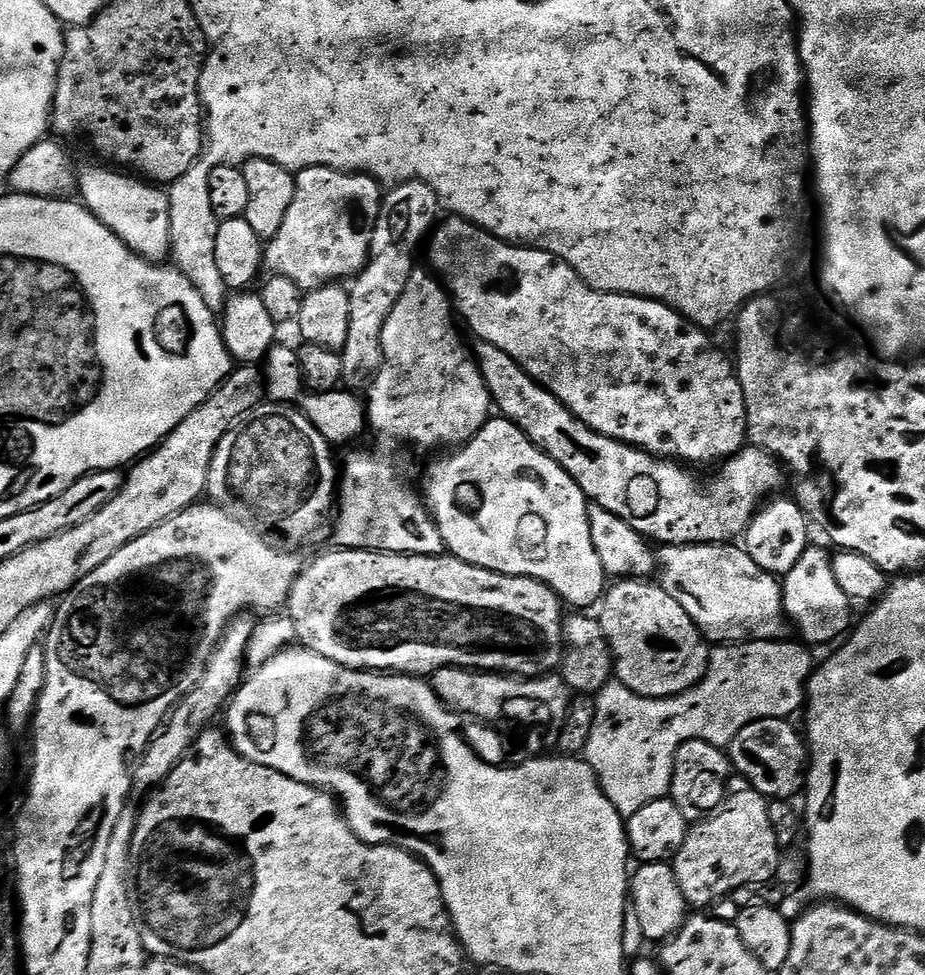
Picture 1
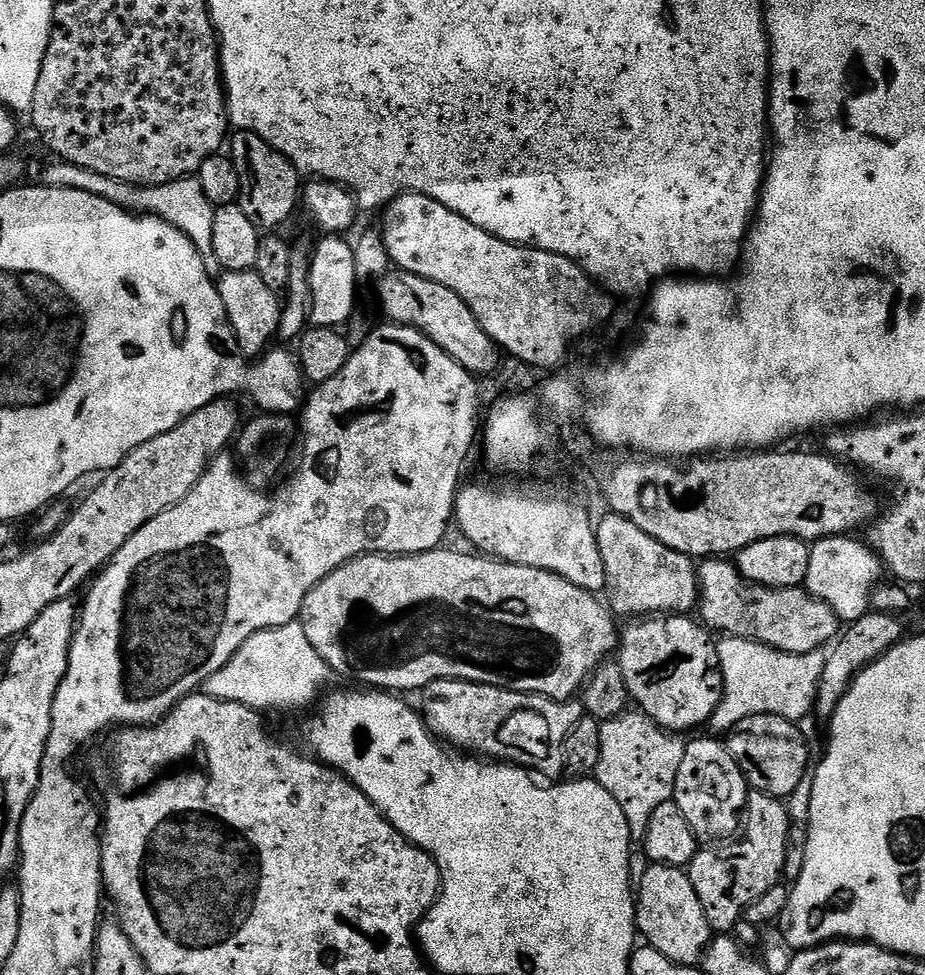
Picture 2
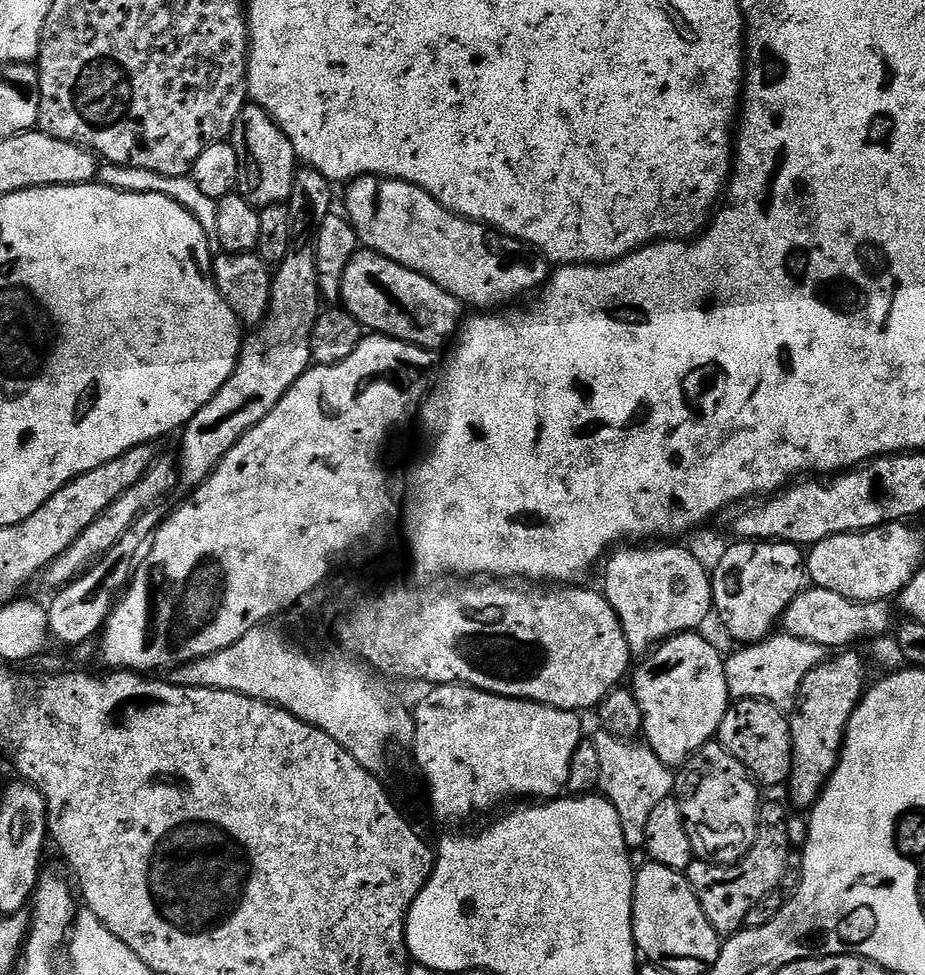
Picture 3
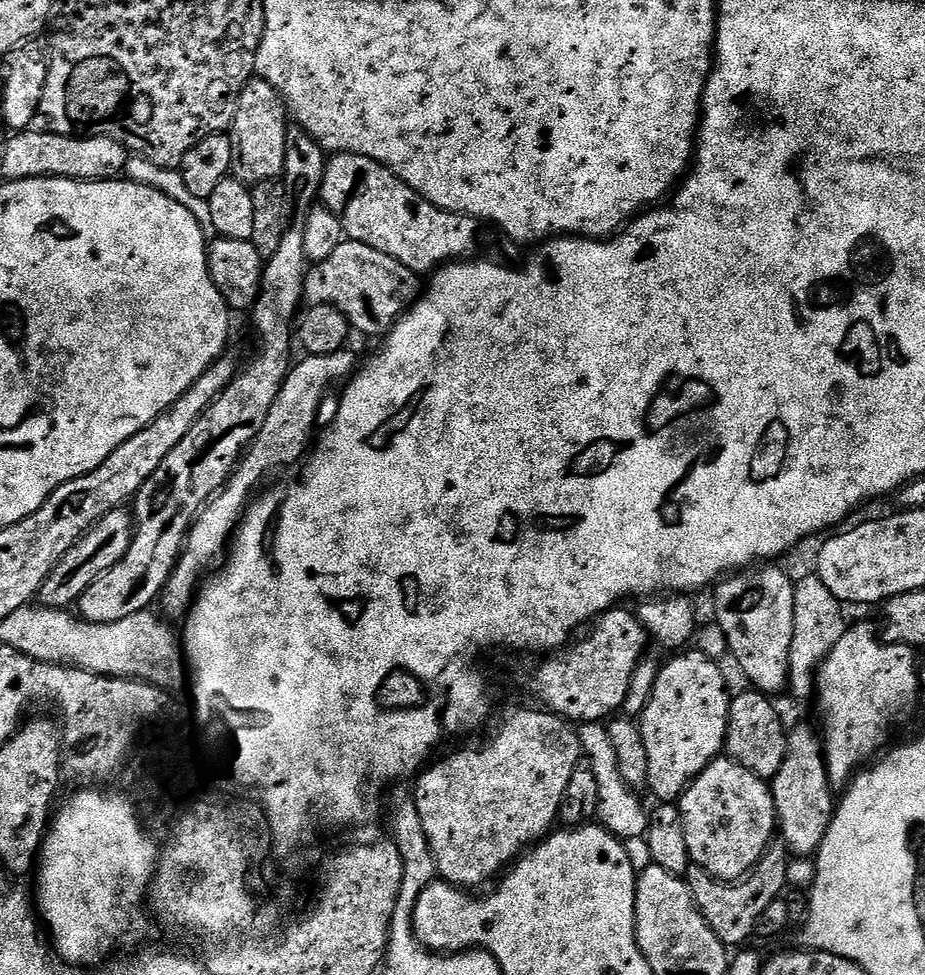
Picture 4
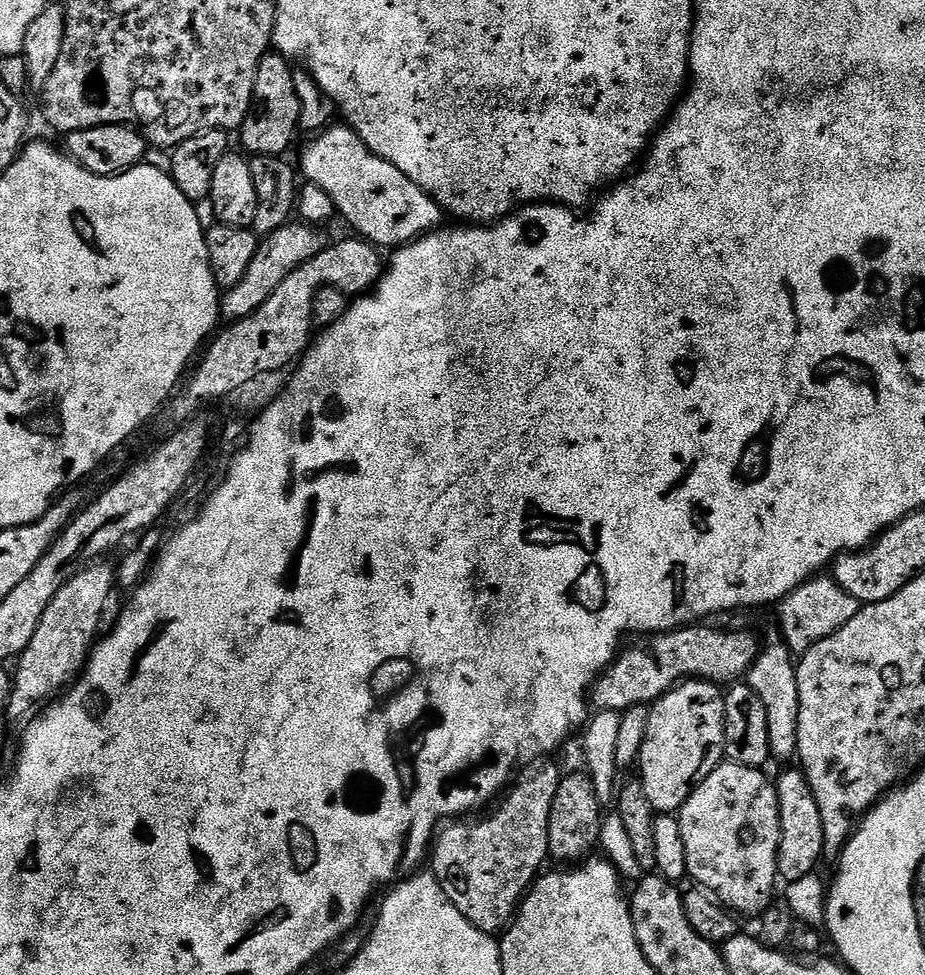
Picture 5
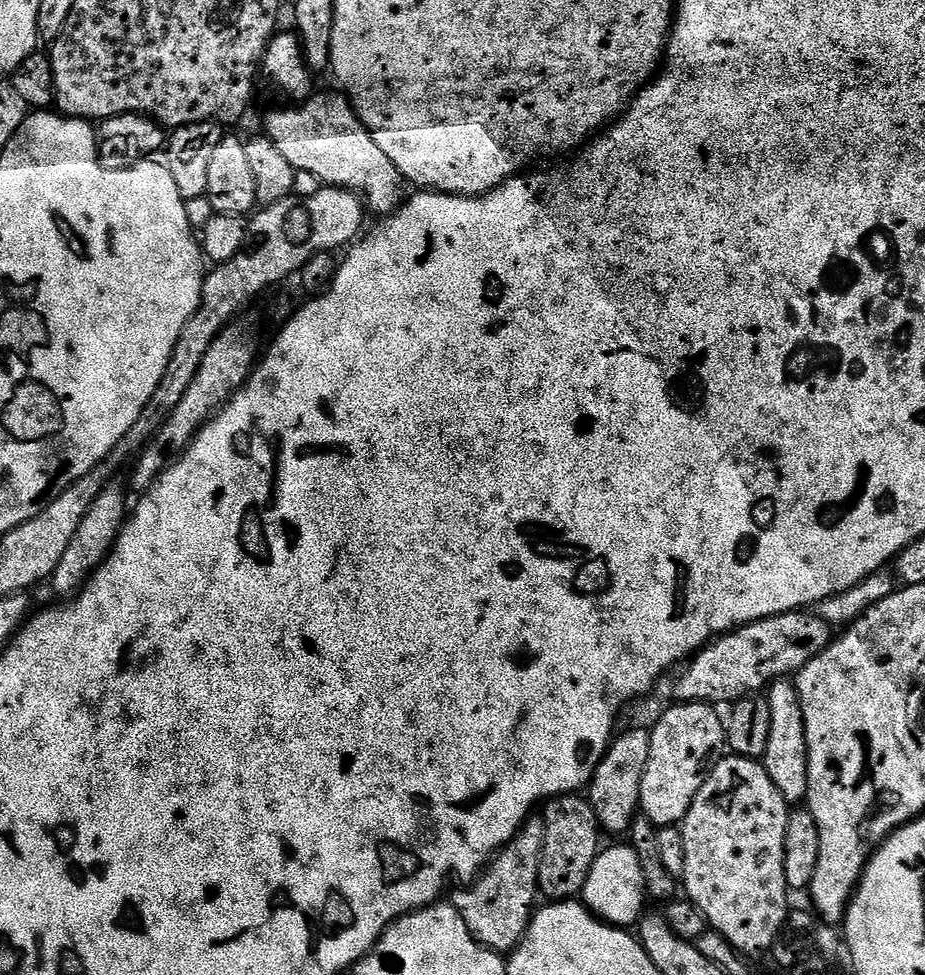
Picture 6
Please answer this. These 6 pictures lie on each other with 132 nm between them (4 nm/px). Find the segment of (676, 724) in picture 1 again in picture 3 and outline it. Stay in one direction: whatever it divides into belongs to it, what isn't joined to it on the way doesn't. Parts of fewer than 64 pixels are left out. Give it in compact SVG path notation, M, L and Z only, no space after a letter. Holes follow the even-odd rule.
M776 634L759 644L740 646L737 649L724 662L729 697L733 701L765 700L781 710L791 709L795 705L802 678L806 678L806 674L810 674L810 670L814 670L814 666L826 658L826 650L822 646L787 634ZM597 731L594 743L598 750L598 770L600 771L599 791L605 800L609 800L618 810L622 822L622 834L629 849L643 849L646 842L646 825L650 823L650 814L654 806L670 794L676 784L677 773L664 765L650 750L647 743L631 740L615 740L609 732Z

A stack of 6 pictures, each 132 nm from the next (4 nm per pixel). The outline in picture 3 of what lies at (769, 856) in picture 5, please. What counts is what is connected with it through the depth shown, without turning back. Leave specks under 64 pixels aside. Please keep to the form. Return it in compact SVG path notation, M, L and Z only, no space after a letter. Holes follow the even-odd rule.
M713 742L700 749L698 755L691 761L690 769L700 781L692 788L688 797L680 800L682 818L686 822L686 834L690 834L690 846L695 859L705 860L708 864L727 866L743 860L744 855L754 846L756 834L760 831L760 805L757 785L748 771L730 756L719 743Z

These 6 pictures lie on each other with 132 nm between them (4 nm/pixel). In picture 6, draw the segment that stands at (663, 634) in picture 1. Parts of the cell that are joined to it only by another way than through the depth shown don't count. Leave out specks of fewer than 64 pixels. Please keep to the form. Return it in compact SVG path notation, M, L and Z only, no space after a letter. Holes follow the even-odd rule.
M676 702L665 707L659 722L651 725L650 762L646 762L646 770L642 774L640 812L646 818L650 818L650 822L659 829L683 825L698 790L702 790L709 772L725 751L725 721L722 719L721 713L719 716L716 712L719 711L710 704L681 704Z

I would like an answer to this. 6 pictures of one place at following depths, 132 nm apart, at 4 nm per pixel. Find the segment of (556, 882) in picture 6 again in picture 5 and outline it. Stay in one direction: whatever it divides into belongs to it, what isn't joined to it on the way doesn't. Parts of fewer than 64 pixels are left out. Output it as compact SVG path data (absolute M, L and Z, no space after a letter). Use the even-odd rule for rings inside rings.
M587 771L572 772L563 777L558 786L558 794L554 798L554 806L550 814L550 830L548 831L548 855L553 861L557 860L557 865L572 866L577 862L584 862L593 855L596 843L600 840L600 831L604 828L605 805L600 803L598 794L594 790L594 782Z

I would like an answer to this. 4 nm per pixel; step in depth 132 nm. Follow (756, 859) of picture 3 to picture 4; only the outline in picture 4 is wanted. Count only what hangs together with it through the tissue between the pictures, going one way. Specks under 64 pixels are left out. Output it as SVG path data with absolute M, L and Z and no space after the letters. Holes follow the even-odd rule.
M691 867L688 870L686 883L690 894L694 898L694 902L698 906L698 910L702 914L702 918L706 918L706 922L710 926L710 930L714 930L714 934L718 934L718 938L725 946L733 946L732 944L740 944L736 946L744 946L748 939L753 939L756 931L756 923L758 922L758 914L762 914L762 910L766 910L766 906L781 895L782 889L772 881L772 872L768 868L761 867L759 869L760 877L753 884L744 884L748 882L725 882L716 879L714 876L708 875L704 868Z

